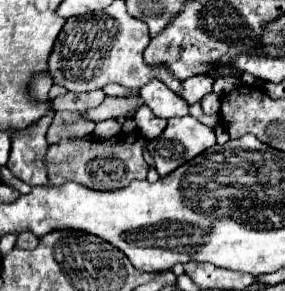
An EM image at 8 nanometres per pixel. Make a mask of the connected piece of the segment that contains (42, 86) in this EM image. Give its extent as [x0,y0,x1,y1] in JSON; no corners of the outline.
[31,73,53,101]

